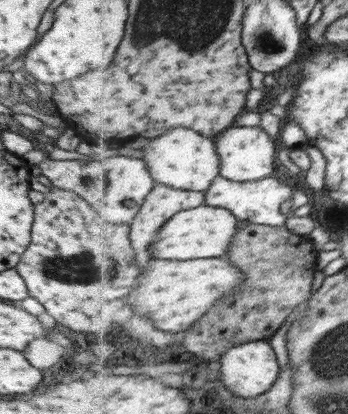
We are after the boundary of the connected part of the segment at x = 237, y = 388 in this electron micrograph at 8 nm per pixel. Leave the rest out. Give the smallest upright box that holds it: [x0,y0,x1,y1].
[220,339,279,398]

